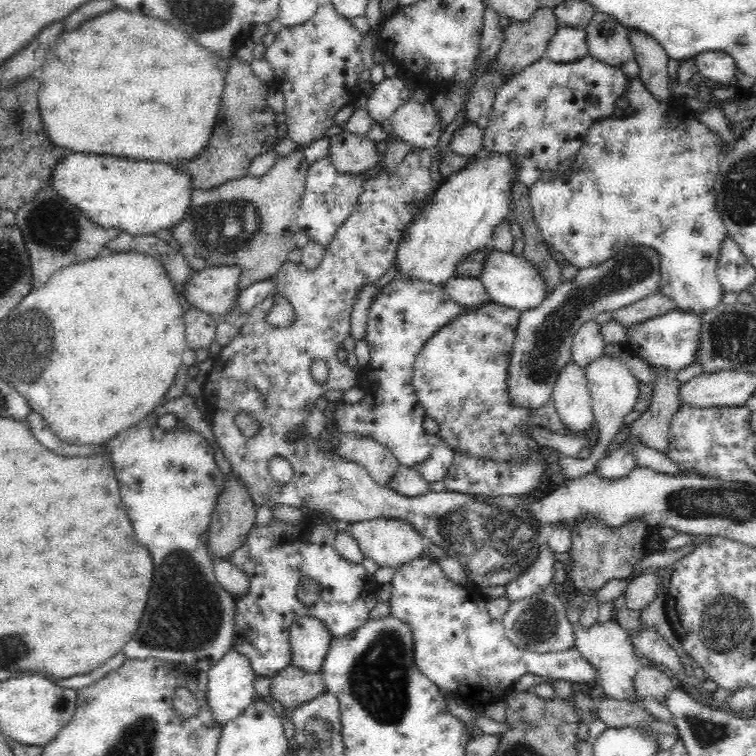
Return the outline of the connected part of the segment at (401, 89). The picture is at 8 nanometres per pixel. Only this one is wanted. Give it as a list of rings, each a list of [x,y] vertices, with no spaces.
[[[397,77],[386,79],[376,86],[376,90],[367,98],[367,111],[374,124],[387,125],[387,121],[394,114],[394,111],[404,102],[408,101],[410,90]]]

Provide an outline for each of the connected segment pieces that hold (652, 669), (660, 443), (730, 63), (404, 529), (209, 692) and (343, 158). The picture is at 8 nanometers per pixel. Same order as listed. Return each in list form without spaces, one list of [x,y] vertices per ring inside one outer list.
[[[642,665],[633,678],[633,696],[645,702],[665,704],[674,684],[662,668],[656,665]]]
[[[651,368],[668,377],[659,376],[652,387],[652,402],[648,410],[630,425],[630,433],[643,446],[666,453],[669,450],[669,426],[673,414],[680,408],[677,399],[680,382],[674,381],[665,368]]]
[[[708,51],[697,54],[695,65],[698,74],[702,76],[703,83],[711,81],[712,83],[729,84],[736,78],[735,60],[722,51]]]
[[[379,518],[348,523],[347,533],[356,541],[360,552],[380,568],[398,569],[430,553],[428,545],[414,529],[401,520]]]
[[[235,650],[228,651],[224,658],[221,658],[207,670],[207,674],[207,688],[203,694],[206,696],[212,718],[223,727],[228,722],[236,720],[238,716],[242,716],[254,701],[255,689],[252,686],[252,680],[256,674],[251,669],[249,660]]]
[[[344,130],[330,141],[332,144],[328,155],[340,172],[366,176],[382,162],[383,153],[378,151],[376,142],[367,136],[350,134]]]

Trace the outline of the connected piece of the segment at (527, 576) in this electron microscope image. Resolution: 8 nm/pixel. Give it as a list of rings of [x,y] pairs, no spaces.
[[[544,542],[540,546],[539,560],[524,575],[504,585],[504,598],[514,604],[518,600],[546,592],[556,573],[554,553]]]

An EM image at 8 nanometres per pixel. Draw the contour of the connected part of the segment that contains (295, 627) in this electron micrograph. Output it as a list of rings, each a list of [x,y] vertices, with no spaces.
[[[301,616],[291,624],[291,665],[302,672],[321,672],[332,642],[330,631],[317,618]]]

